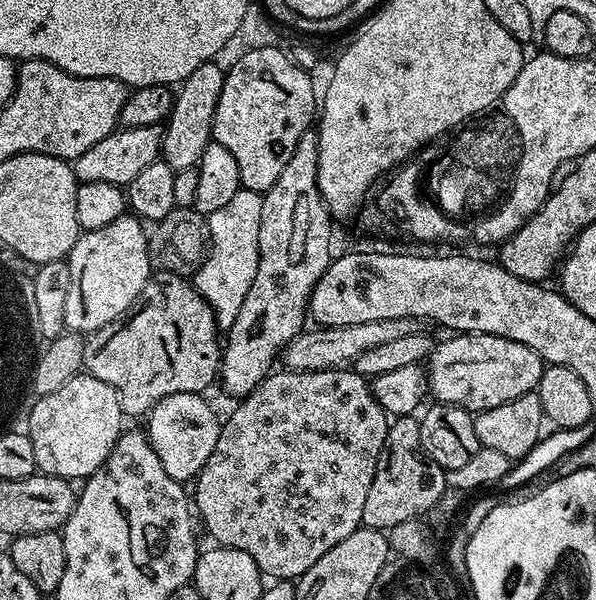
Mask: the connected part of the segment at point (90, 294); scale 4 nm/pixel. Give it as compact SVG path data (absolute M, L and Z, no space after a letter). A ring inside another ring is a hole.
M126 212L119 220L111 220L107 228L78 234L67 259L71 268L71 289L67 292L66 331L91 335L123 317L131 304L135 304L151 277L150 235L145 234L144 228L142 219Z

